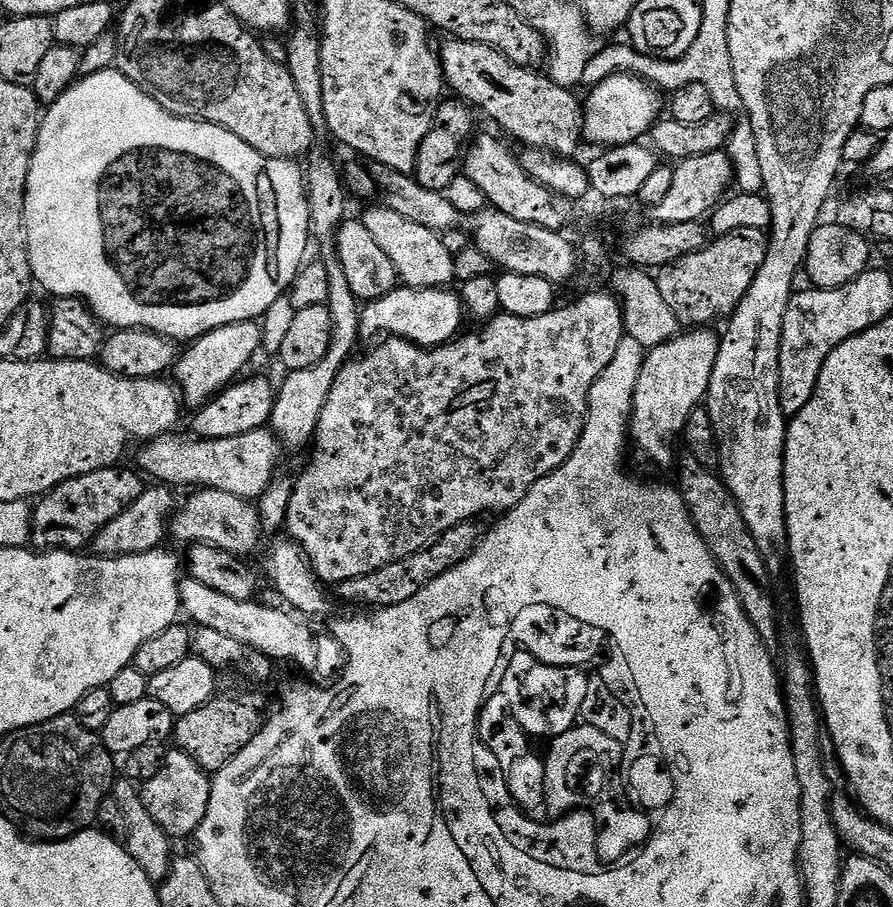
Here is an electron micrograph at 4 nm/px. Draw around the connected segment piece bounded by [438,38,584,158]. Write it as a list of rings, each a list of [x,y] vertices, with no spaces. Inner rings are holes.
[[[448,38],[445,41],[445,44],[439,45],[438,48],[444,82],[451,91],[453,88],[460,95],[457,97],[461,101],[467,102],[473,109],[481,108],[501,128],[499,131],[505,137],[513,136],[514,139],[528,144],[524,146],[529,149],[555,154],[561,158],[572,158],[577,155],[575,152],[579,150],[584,140],[584,109],[581,97],[579,100],[573,89],[558,86],[552,81],[551,76],[543,71],[523,68],[510,62],[510,58],[506,58],[490,46],[455,38]]]

